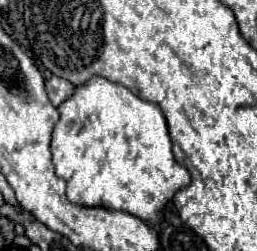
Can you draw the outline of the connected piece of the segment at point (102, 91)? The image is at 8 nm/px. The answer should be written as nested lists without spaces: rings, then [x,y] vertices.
[[[95,76],[87,84],[77,86],[73,96],[59,106],[59,112],[61,118],[53,128],[51,152],[57,176],[67,182],[67,198],[73,204],[121,210],[145,222],[161,222],[165,218],[163,212],[173,200],[175,192],[191,184],[187,168],[177,164],[173,158],[167,122],[155,102],[147,102],[129,88]]]

